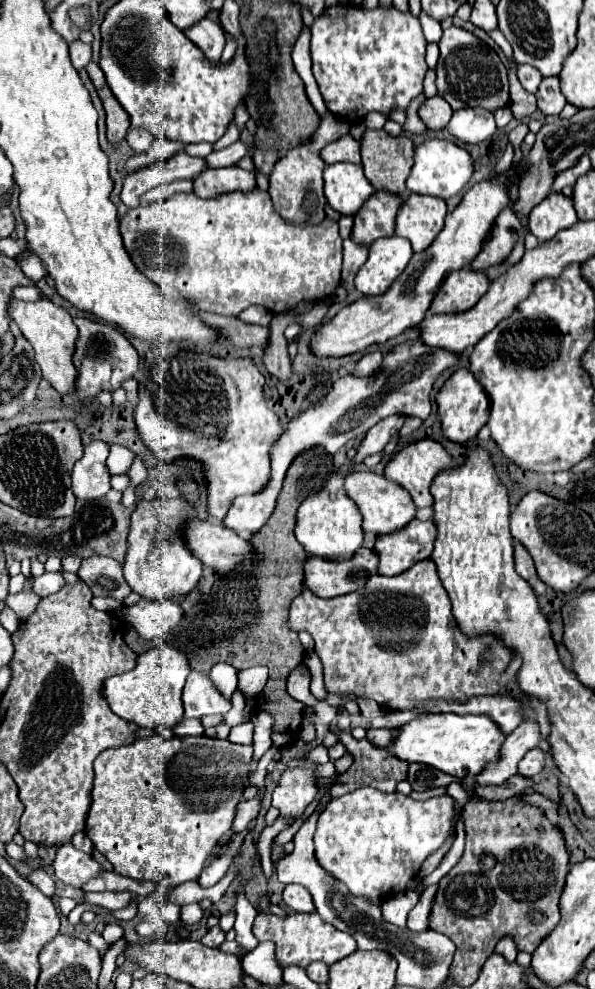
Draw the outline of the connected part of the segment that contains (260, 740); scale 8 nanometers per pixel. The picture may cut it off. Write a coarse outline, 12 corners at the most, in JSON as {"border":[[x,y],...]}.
{"border":[[254,714],[254,760],[250,774],[258,760],[272,746],[272,716]]}

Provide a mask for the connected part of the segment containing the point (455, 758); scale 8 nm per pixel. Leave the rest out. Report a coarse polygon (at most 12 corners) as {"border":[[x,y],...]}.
{"border":[[422,716],[388,752],[474,778],[504,742],[486,716]]}

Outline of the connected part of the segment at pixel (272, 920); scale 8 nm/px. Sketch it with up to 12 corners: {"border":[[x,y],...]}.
{"border":[[260,912],[258,940],[276,942],[282,968],[330,964],[356,950],[318,914]]}

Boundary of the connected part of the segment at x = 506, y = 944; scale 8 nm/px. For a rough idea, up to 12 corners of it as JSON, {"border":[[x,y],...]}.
{"border":[[510,938],[498,942],[496,952],[506,958],[506,962],[516,960],[516,946]]}

